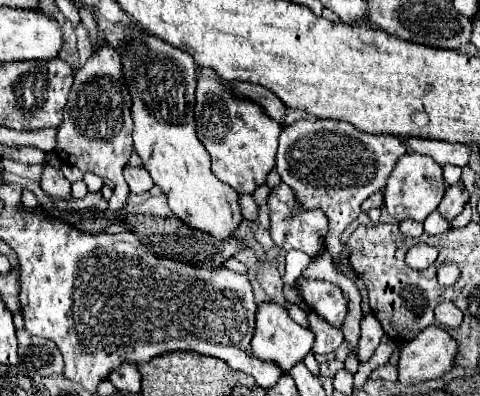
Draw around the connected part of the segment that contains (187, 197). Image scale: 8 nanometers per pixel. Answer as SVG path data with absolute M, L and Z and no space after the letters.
M140 26L136 28L138 32L134 32L134 36L140 36L140 40L132 40L122 52L124 74L134 100L134 150L142 158L154 184L168 196L168 206L178 220L216 240L228 240L240 226L242 214L238 192L212 174L210 156L196 136L196 62L188 52L144 32Z

